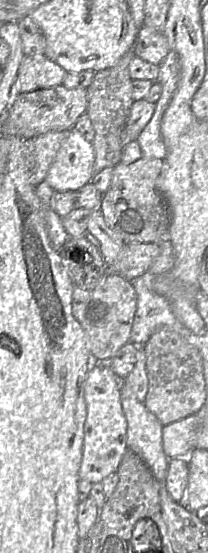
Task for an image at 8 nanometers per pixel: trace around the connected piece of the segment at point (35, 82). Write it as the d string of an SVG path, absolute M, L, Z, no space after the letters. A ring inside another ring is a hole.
M24 55L17 74L18 91L27 93L61 85L67 72L45 55Z

